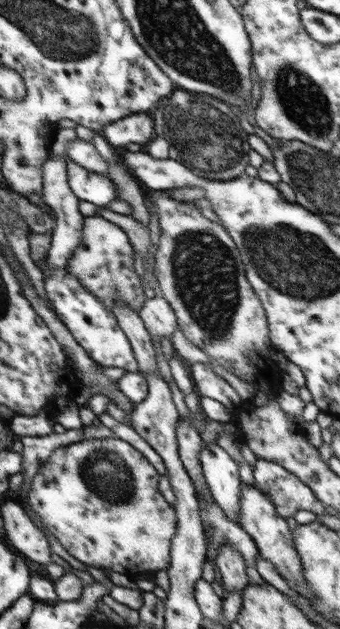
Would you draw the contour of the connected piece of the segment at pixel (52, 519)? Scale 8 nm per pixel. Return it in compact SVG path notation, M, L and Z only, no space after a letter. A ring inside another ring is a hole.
M118 438L106 439L88 439L78 443L72 443L63 447L58 447L47 460L40 465L37 473L31 481L26 501L31 505L31 509L41 519L41 523L47 527L48 531L58 539L60 545L68 551L72 557L78 559L86 565L92 567L110 569L110 571L118 571L125 573L131 579L136 575L145 572L157 572L161 569L168 569L171 560L171 539L174 537L177 528L177 517L175 509L164 500L164 496L158 490L158 479L160 473L150 463L147 455L142 448L134 447L130 443Z

